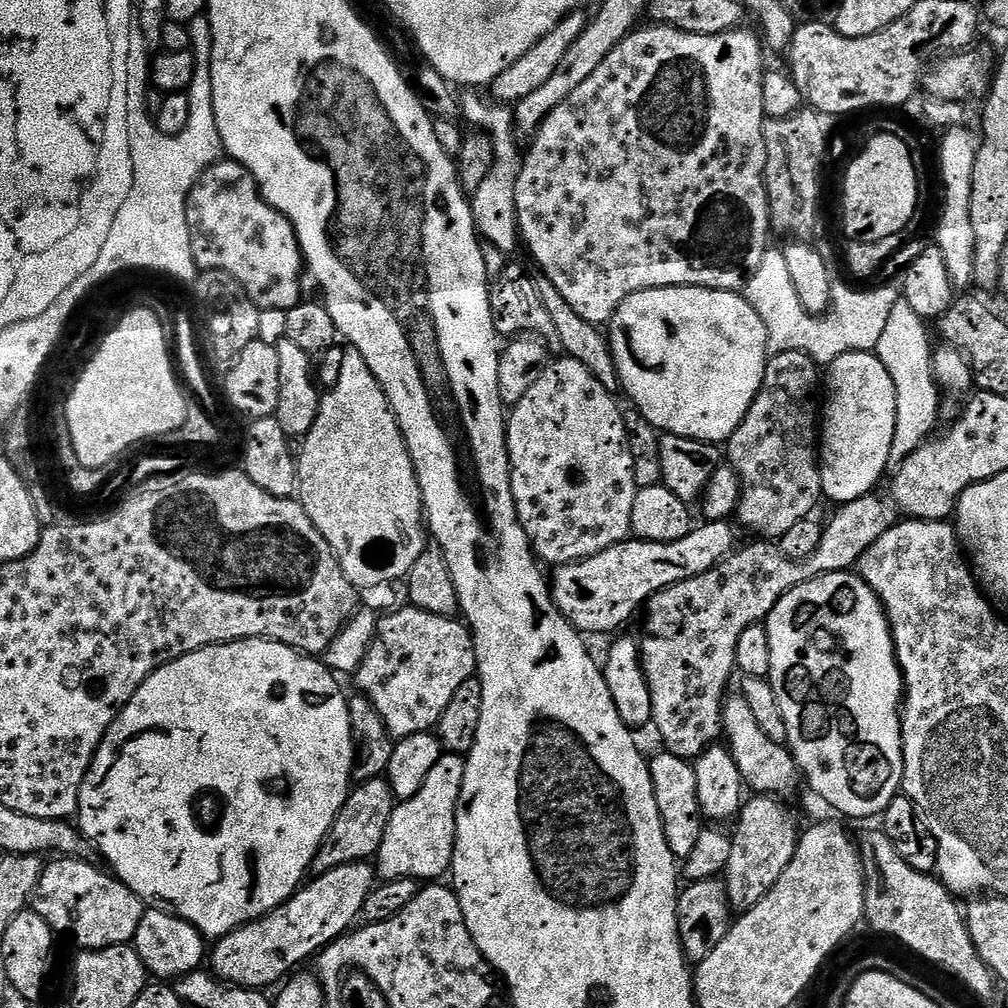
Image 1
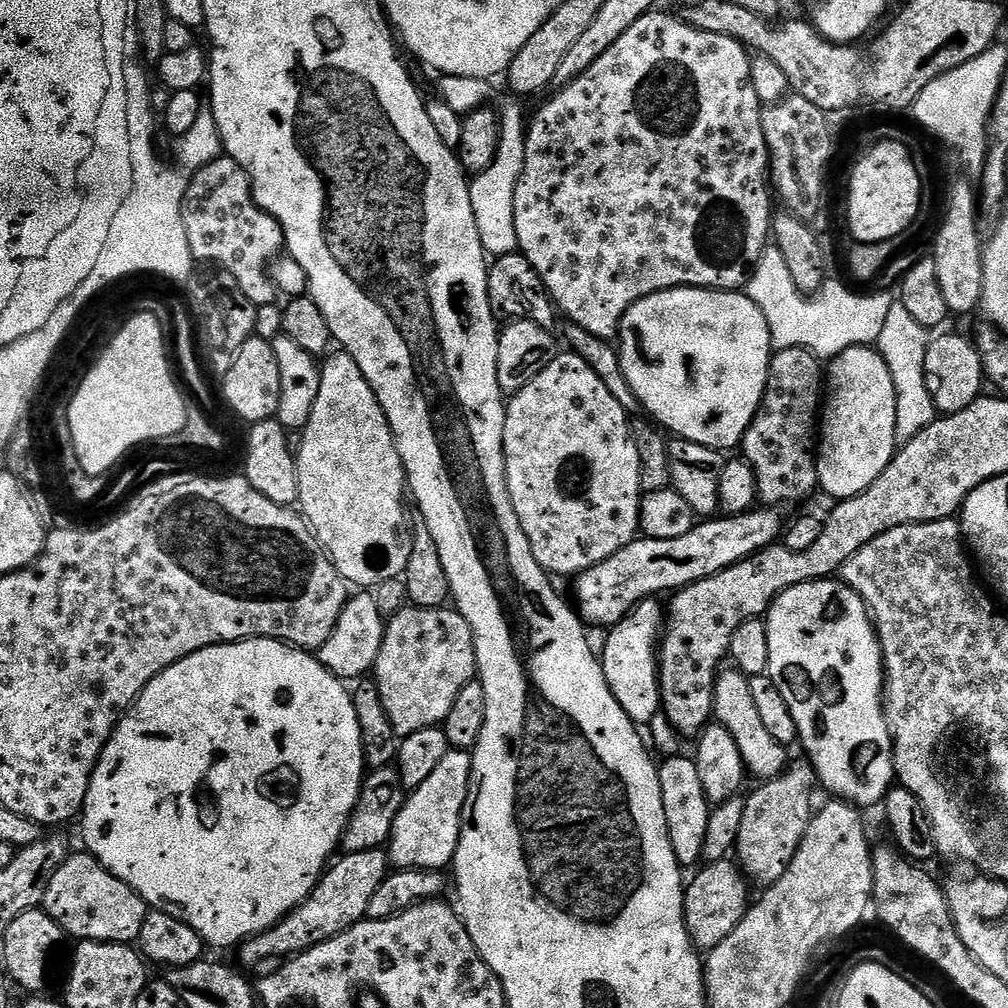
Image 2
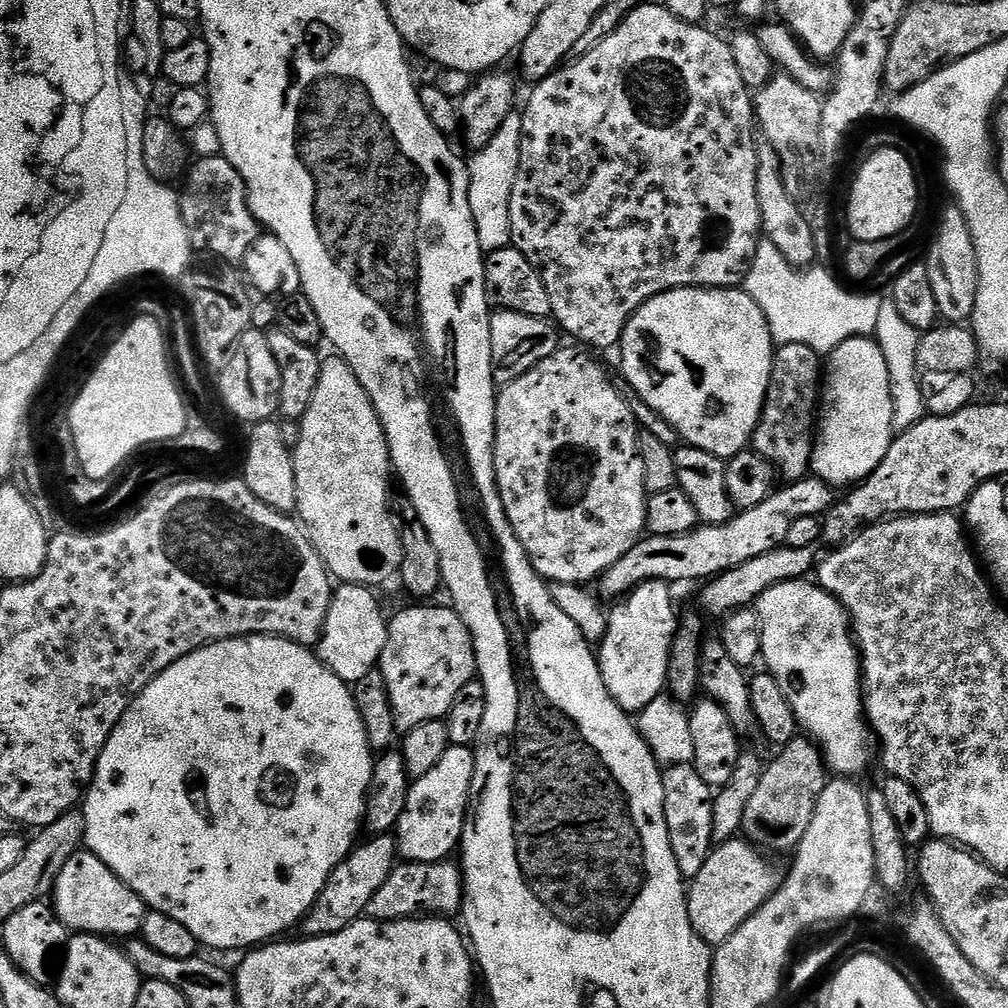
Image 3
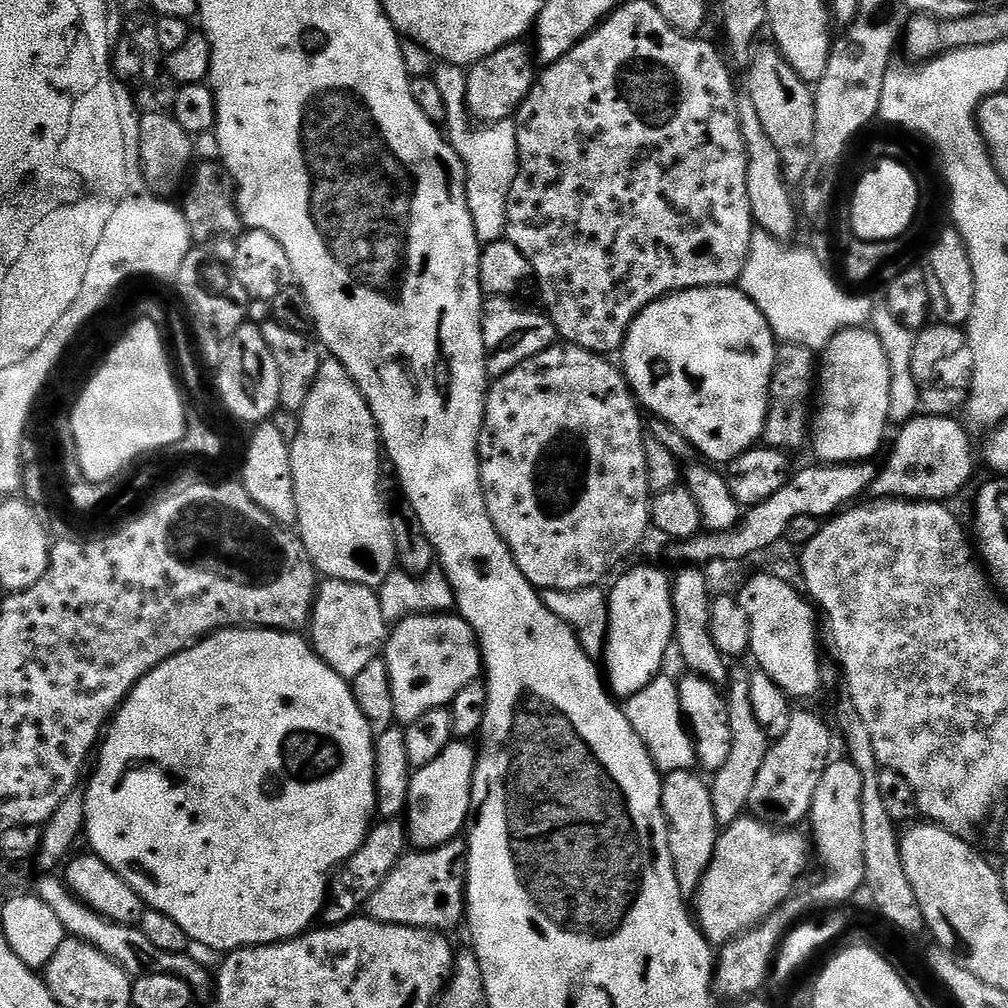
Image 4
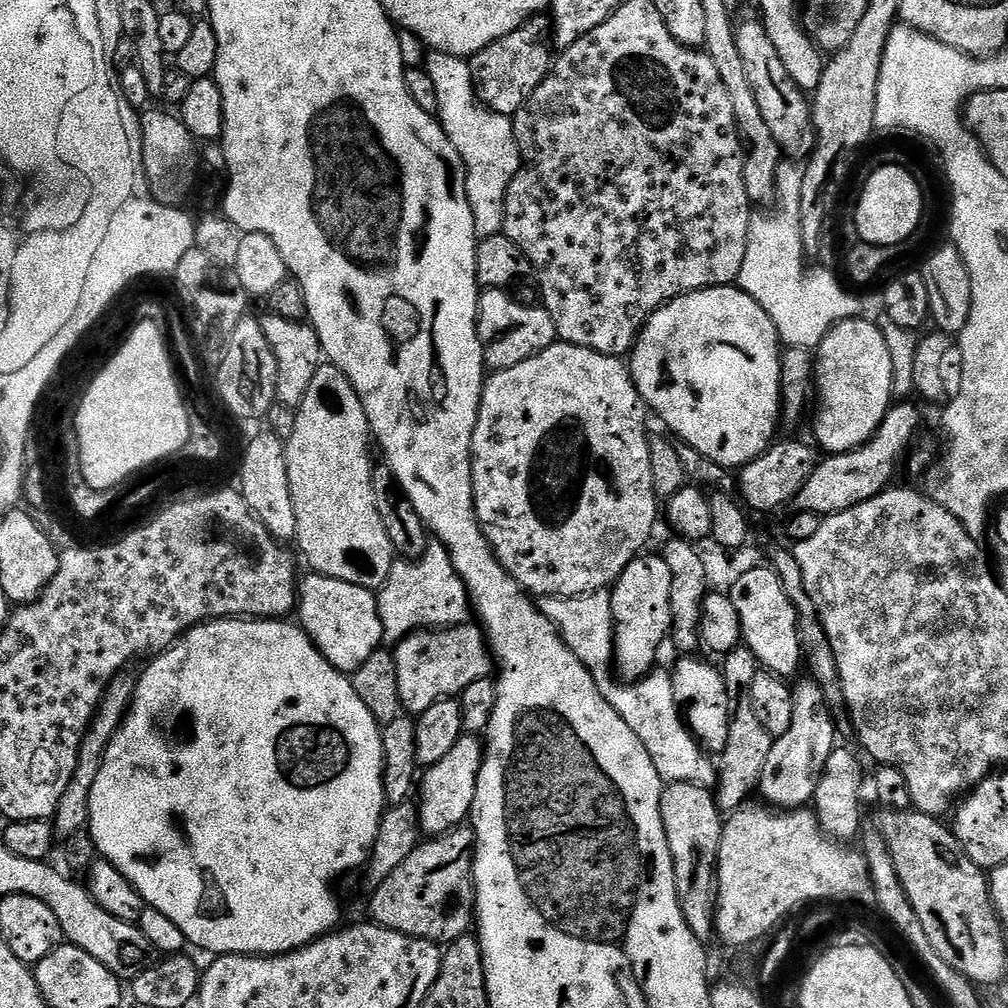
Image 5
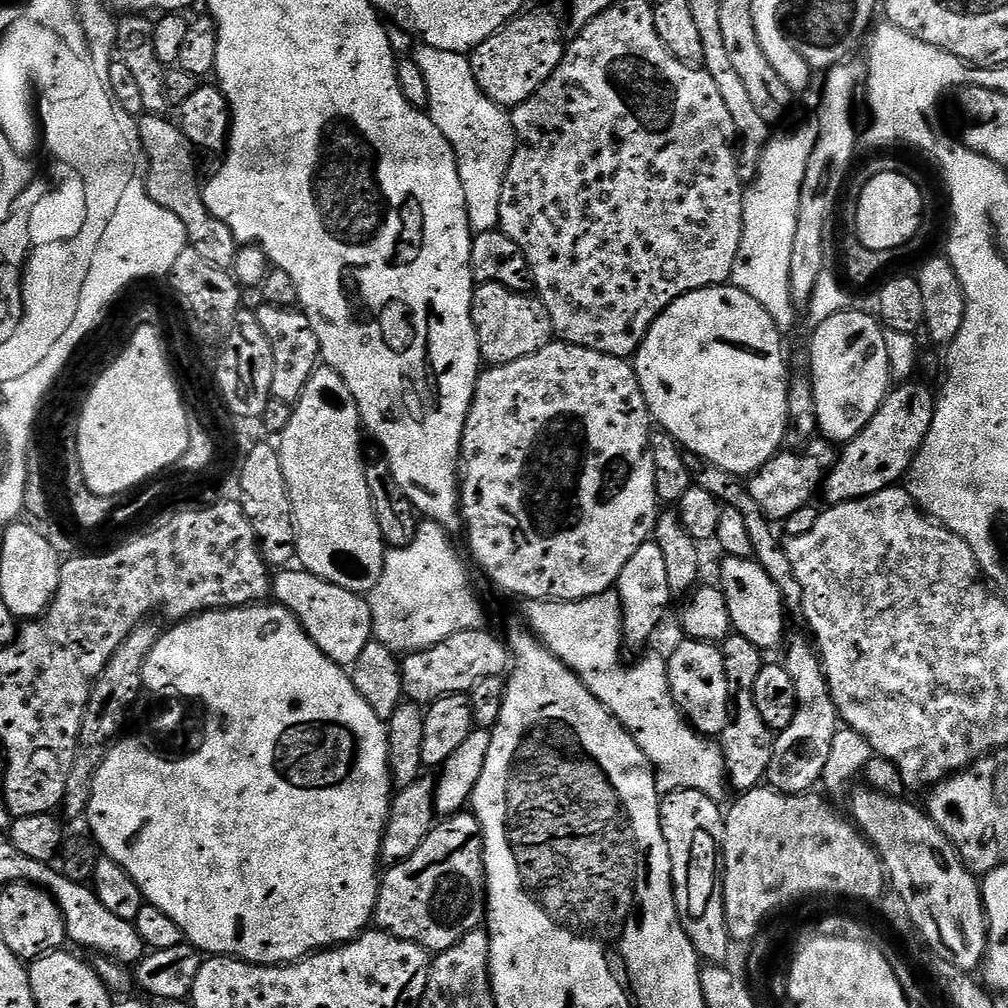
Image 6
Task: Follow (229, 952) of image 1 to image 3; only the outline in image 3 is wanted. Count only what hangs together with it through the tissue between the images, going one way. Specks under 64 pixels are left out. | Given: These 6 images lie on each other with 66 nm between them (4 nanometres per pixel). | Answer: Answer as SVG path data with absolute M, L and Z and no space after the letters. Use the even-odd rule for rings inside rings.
M376 834L364 845L353 847L343 862L335 868L322 890L322 894L308 911L302 921L304 936L325 936L334 934L367 913L370 898L374 898L378 886L386 882L386 878L395 870L398 863L396 837L392 834ZM361 847L361 848L360 848Z

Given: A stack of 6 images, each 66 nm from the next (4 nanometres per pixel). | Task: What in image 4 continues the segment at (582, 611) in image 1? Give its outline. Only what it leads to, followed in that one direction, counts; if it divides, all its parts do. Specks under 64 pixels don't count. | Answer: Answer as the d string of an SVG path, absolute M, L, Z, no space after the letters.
M861 462L858 464L820 464L816 468L804 468L795 471L788 481L788 484L774 494L774 498L768 498L758 506L747 509L746 515L736 525L734 530L729 532L704 532L701 535L681 540L671 545L668 556L672 560L681 560L679 563L684 566L705 566L716 559L739 560L748 562L752 554L758 551L765 551L768 546L773 546L774 542L785 539L790 530L790 522L794 518L818 518L823 521L825 518L831 518L855 505L856 500L863 492L867 493L871 489L872 483L876 480L878 471L877 465L872 462Z

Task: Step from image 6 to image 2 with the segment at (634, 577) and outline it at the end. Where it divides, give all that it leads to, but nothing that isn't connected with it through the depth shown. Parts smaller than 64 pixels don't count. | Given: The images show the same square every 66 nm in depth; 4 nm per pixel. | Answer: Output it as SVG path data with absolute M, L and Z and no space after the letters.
M653 598L643 600L626 618L622 618L617 624L612 625L608 636L604 640L604 652L600 656L600 665L604 668L606 682L618 698L618 706L626 710L626 714L636 723L637 726L651 725L652 719L661 715L662 705L660 703L660 665L658 663L658 641L662 635L662 629L666 623L666 612L659 604L659 599Z

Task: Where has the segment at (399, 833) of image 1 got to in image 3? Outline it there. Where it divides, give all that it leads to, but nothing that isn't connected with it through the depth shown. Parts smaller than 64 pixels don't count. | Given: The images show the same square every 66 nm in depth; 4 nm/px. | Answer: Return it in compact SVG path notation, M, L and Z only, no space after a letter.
M454 744L449 746L446 754L442 754L438 766L434 766L430 774L411 781L406 810L394 829L396 850L401 861L429 864L449 859L459 849L464 836L464 820L468 816L468 800L472 797L475 765L475 751Z

